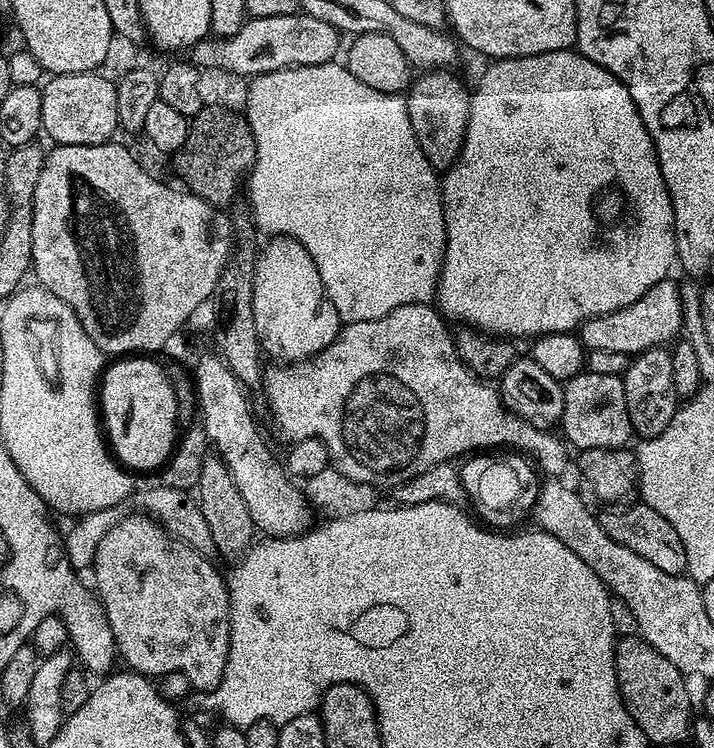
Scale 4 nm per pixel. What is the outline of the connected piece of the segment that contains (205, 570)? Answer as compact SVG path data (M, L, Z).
M139 514L140 516L124 516L121 515L114 526L110 526L110 530L106 530L106 538L102 538L102 542L98 542L96 547L96 557L90 569L91 575L96 575L96 588L98 599L104 606L104 613L108 619L110 630L116 639L116 651L121 661L125 660L127 667L131 671L140 673L141 676L149 678L163 678L169 672L184 672L190 678L193 689L200 692L213 692L222 682L222 674L226 670L226 662L228 661L228 647L230 646L230 626L232 625L232 612L228 608L228 585L225 577L220 576L220 572L211 564L209 557L201 552L198 548L191 546L184 540L180 540L177 536L167 532L157 520L153 520L147 514Z

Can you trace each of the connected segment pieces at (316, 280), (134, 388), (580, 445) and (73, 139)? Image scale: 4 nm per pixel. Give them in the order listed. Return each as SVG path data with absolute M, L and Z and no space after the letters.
M273 236L267 241L269 244L265 248L259 249L256 257L256 269L254 270L254 326L258 330L258 338L260 339L261 349L265 353L268 352L273 356L276 362L295 362L297 360L307 360L309 356L318 354L322 350L326 350L326 346L330 346L330 342L334 342L334 338L340 332L342 321L338 310L334 310L334 302L330 302L330 298L324 293L322 286L322 274L318 274L318 266L314 266L314 258L310 258L310 254L306 250L306 246L302 246L302 242L298 242L289 236Z
M136 354L115 362L117 364L109 363L105 367L98 388L102 424L111 451L125 469L159 469L172 455L178 439L174 386L164 373L163 363L155 364L147 355Z
M581 370L564 384L564 413L560 424L564 428L563 439L573 449L623 449L628 444L627 440L634 436L623 379L614 374Z
M97 71L71 72L65 76L53 75L43 85L40 94L42 98L40 126L43 135L45 137L48 135L53 145L94 146L109 143L115 137L112 135L118 132L119 125L116 87L113 81L100 77Z

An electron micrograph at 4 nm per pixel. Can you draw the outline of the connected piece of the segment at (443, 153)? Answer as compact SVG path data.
M428 70L413 79L407 93L410 126L414 126L414 134L418 138L418 146L422 146L422 154L426 154L426 162L437 170L447 170L460 156L460 148L464 144L466 126L470 118L470 88L463 84L452 70Z

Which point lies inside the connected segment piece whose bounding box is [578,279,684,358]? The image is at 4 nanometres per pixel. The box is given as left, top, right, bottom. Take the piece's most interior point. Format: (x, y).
(658, 316)

